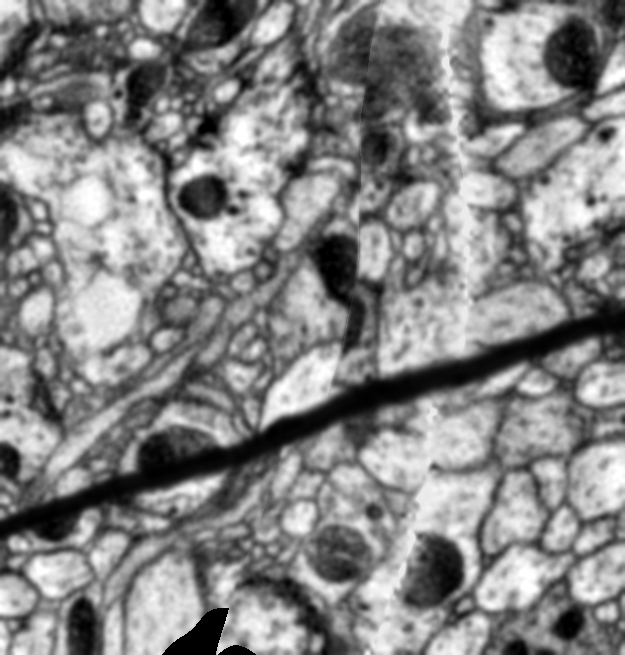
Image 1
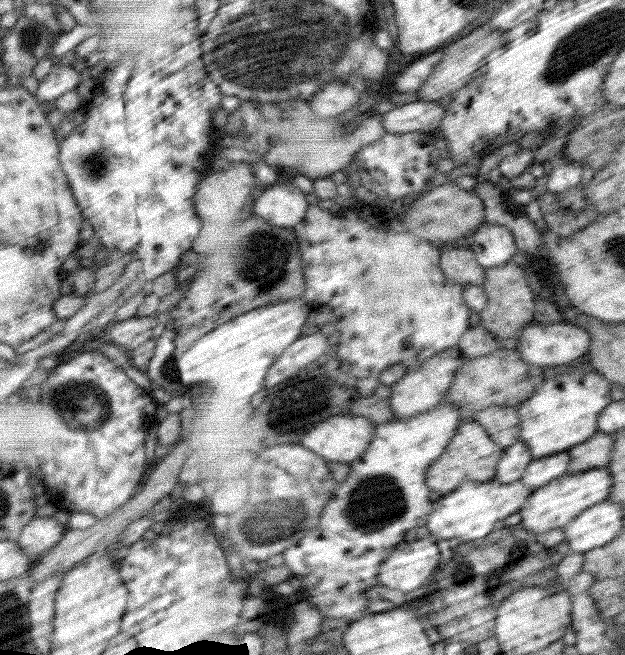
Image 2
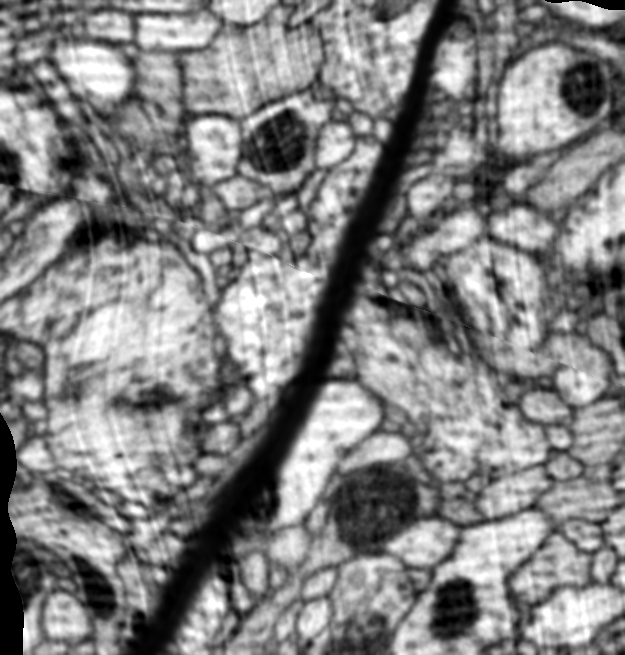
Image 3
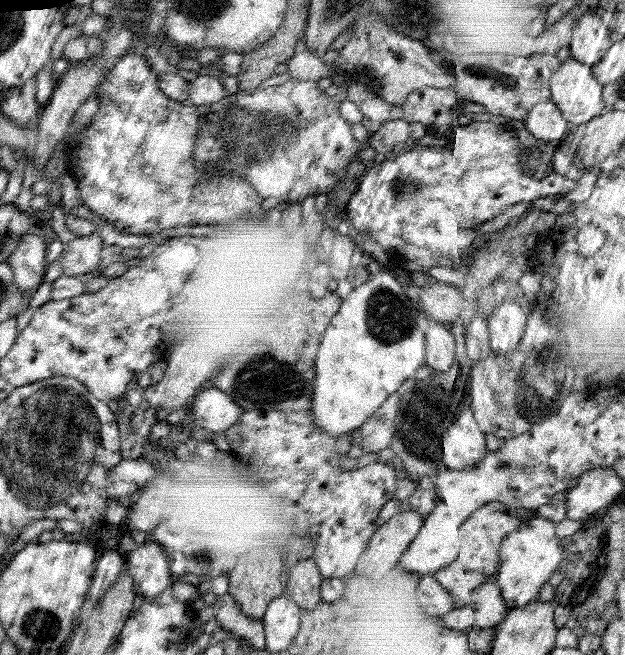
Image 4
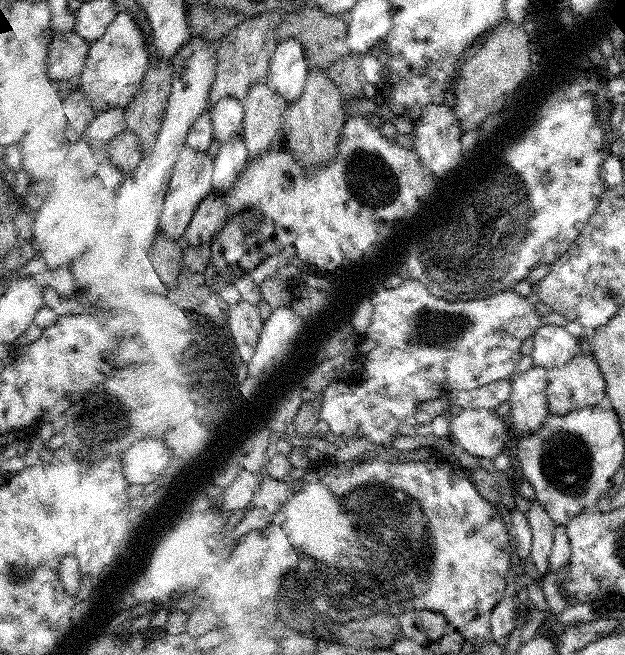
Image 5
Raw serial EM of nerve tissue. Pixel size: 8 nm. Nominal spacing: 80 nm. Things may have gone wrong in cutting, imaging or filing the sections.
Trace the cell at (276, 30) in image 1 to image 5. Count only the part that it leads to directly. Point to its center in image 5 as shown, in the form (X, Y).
(554, 345)

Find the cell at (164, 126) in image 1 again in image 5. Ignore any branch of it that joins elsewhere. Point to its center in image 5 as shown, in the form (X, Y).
(478, 433)

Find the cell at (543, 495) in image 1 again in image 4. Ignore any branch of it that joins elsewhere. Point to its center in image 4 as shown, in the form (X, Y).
(433, 598)

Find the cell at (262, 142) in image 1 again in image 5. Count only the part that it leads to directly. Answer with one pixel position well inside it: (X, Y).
(423, 345)

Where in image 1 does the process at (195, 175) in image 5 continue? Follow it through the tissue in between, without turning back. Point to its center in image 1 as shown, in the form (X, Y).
(462, 443)

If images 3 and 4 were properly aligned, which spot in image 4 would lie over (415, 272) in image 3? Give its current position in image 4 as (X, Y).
(187, 455)

